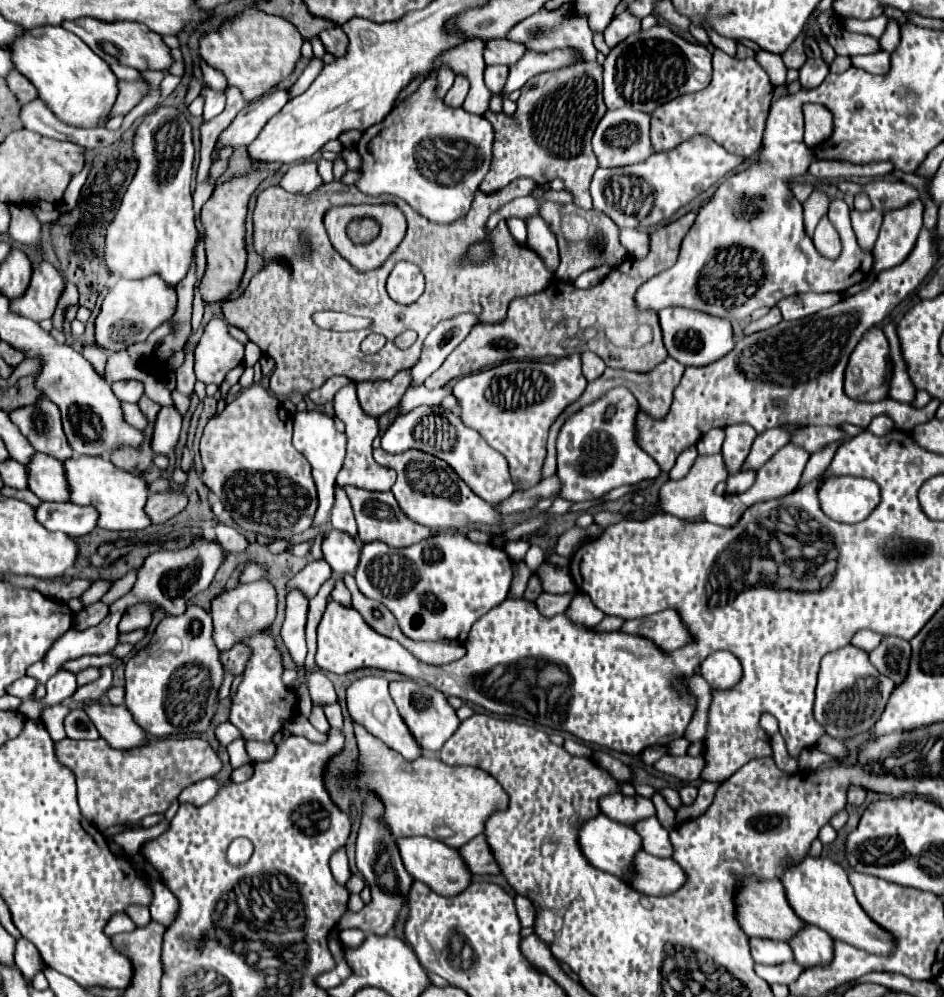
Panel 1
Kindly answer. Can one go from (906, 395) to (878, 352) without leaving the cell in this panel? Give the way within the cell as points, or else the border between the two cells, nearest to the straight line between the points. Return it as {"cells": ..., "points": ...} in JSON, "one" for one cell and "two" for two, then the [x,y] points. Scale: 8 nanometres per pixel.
{"cells":"two","points":[[881,328],[884,331],[886,338],[888,339],[889,357],[891,360],[891,375],[889,377],[889,392],[887,395],[888,398]]}

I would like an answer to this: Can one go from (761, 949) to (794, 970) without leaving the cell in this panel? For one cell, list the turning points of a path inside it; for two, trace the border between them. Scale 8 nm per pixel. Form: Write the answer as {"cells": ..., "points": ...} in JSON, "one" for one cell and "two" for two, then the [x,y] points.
{"cells":"two","points":[[755,963],[765,965],[782,965],[784,962],[791,962],[792,960],[794,960]]}

